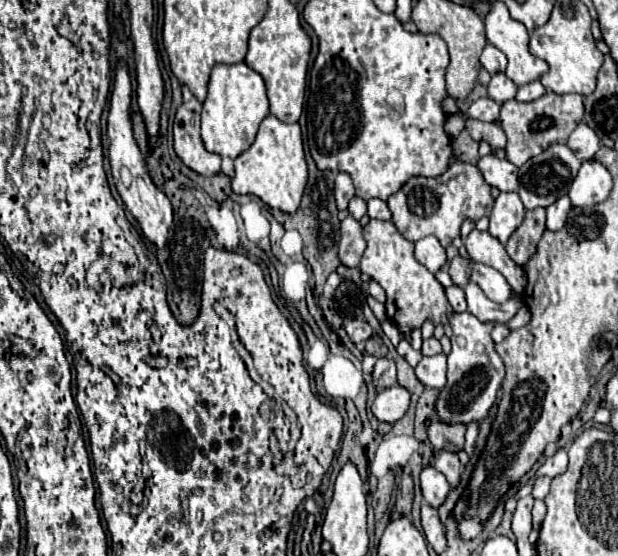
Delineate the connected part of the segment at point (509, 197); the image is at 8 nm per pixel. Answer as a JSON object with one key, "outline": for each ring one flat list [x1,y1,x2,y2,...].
{"outline":[[501,193,495,199,495,207,493,207,489,219,491,219,489,233,505,245,507,239,511,237,511,233,525,219,525,207,523,207,519,195,517,193]]}

